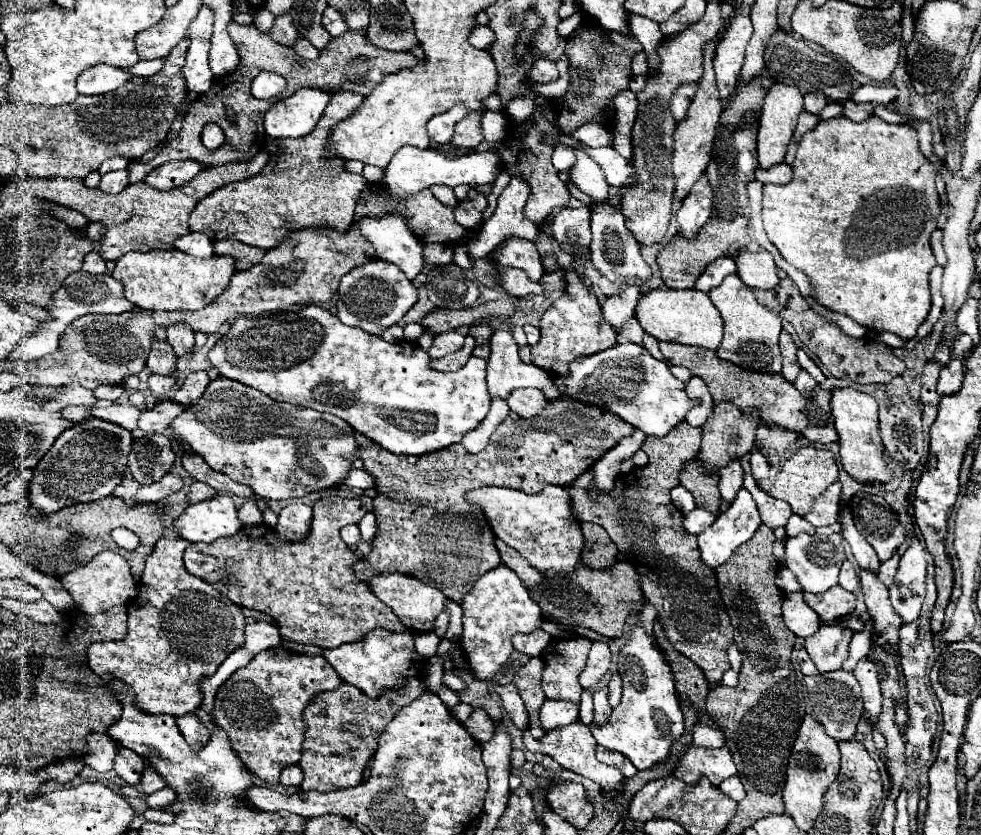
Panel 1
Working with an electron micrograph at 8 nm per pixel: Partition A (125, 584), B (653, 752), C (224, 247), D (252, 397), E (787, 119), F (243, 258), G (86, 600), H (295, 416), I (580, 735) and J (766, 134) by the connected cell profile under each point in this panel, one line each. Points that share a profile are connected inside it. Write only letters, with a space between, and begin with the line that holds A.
A G
B
C F
D H
E J
I

